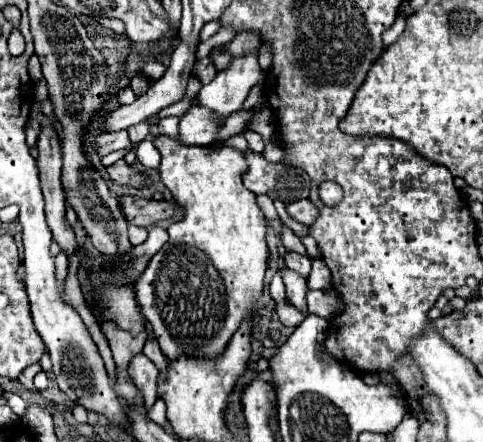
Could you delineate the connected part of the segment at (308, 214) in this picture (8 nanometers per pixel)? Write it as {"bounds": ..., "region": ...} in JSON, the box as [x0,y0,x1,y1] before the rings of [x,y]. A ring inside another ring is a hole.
{"bounds":[287,199,319,225],"region":[[[301,199],[301,201],[295,201],[295,203],[289,203],[287,205],[287,213],[297,219],[299,223],[303,225],[311,225],[315,223],[315,219],[319,217],[319,209],[309,201],[309,199]]]}

